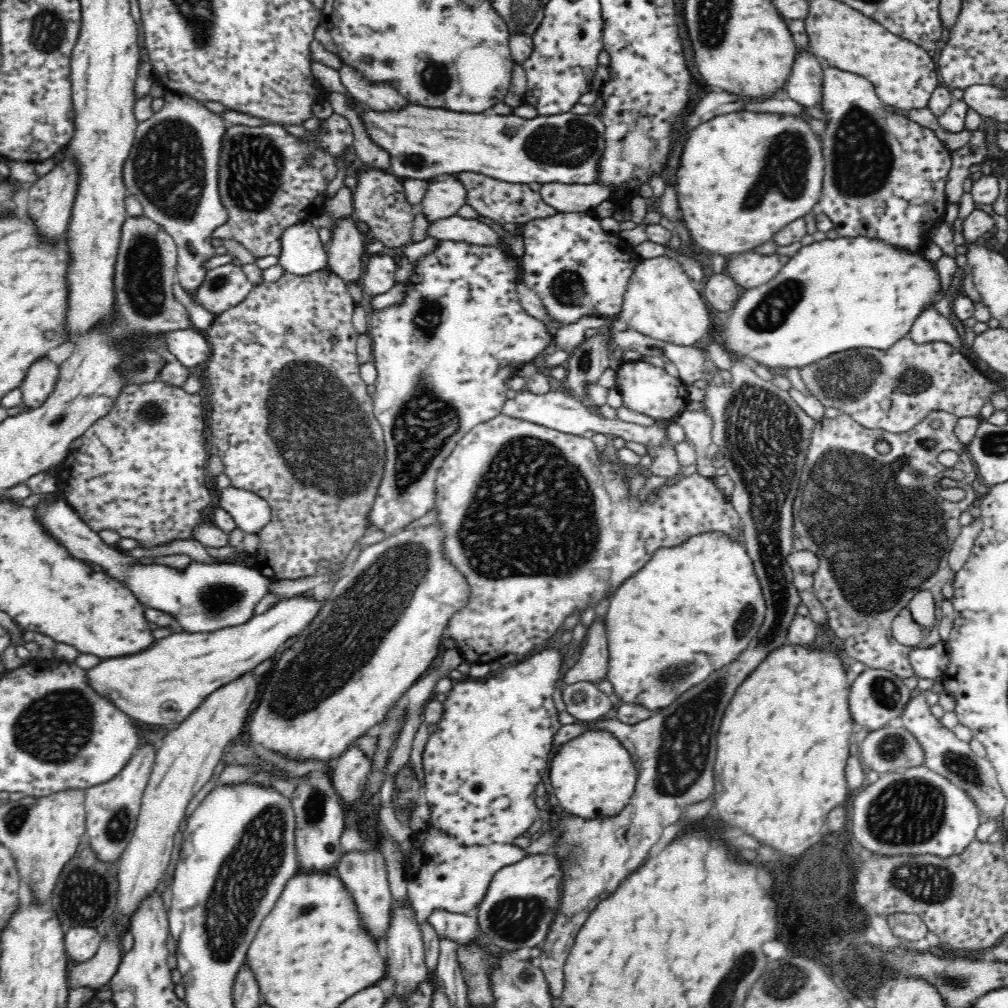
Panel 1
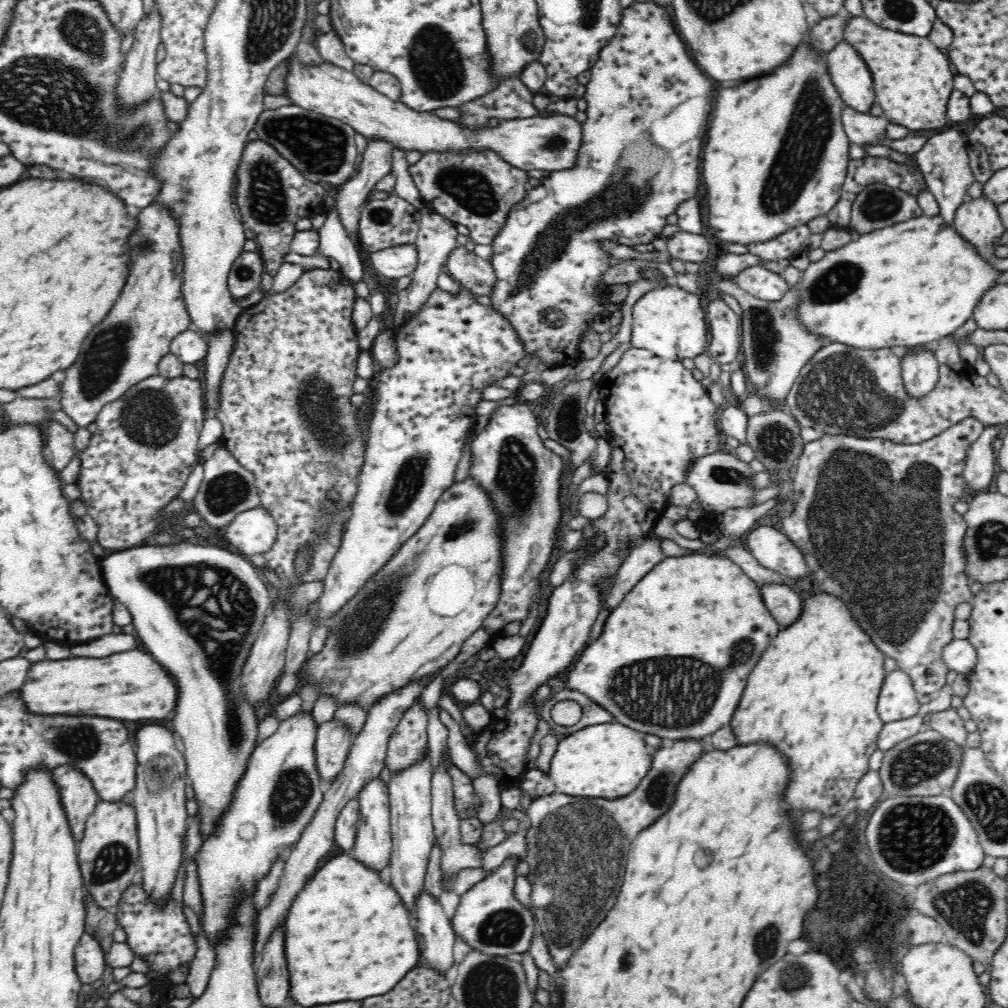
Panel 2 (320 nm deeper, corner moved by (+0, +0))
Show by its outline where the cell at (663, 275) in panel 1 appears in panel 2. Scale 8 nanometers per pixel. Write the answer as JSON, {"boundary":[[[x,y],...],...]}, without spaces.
{"boundary":[[[678,286],[656,288],[644,294],[633,308],[630,346],[643,348],[656,356],[675,361],[694,359],[707,352],[709,327],[705,308],[696,294],[689,294]]]}

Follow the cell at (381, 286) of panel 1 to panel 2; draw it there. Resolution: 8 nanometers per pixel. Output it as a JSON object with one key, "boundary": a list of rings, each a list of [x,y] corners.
{"boundary":[[[398,244],[370,254],[370,264],[379,275],[400,279],[412,275],[418,266],[418,248],[415,244]]]}

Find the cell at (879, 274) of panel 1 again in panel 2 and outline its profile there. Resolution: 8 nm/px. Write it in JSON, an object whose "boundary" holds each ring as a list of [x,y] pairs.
{"boundary":[[[940,214],[934,216],[920,216],[881,228],[872,232],[860,235],[858,240],[850,241],[843,248],[826,252],[826,255],[820,262],[812,262],[808,266],[808,270],[804,271],[799,283],[800,287],[800,319],[804,321],[804,325],[812,331],[812,333],[824,334],[830,342],[842,342],[848,346],[865,348],[866,350],[876,350],[876,348],[904,348],[910,346],[937,344],[940,339],[956,333],[956,330],[964,328],[964,324],[968,324],[968,320],[974,318],[976,305],[980,299],[984,298],[992,288],[998,286],[998,278],[1004,274],[1004,271],[994,269],[994,265],[990,265],[980,253],[976,251],[976,247],[964,240],[963,236],[955,229],[955,226],[948,224],[947,220]]]}

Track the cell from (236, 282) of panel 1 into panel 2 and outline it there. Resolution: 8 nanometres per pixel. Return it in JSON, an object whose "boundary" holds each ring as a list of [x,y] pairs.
{"boundary":[[[258,249],[254,252],[242,252],[228,276],[228,287],[232,296],[240,299],[259,290],[264,272],[264,261]]]}

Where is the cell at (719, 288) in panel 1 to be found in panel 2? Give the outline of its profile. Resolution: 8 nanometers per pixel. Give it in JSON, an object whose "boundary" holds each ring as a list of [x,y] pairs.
{"boundary":[[[719,298],[707,304],[705,316],[709,327],[706,354],[720,364],[736,360],[741,344],[741,318]]]}

